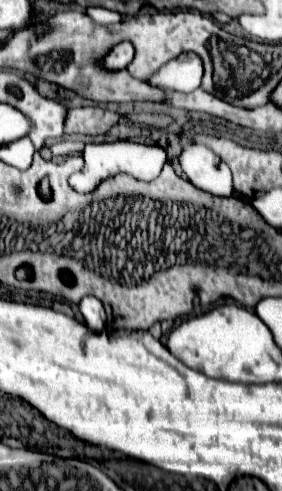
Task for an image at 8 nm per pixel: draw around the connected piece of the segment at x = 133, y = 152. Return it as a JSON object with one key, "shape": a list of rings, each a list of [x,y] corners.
{"shape":[[[116,140],[116,142],[102,142],[102,144],[86,144],[84,160],[86,160],[86,166],[84,166],[82,174],[74,174],[70,178],[70,184],[78,192],[92,192],[96,188],[96,184],[100,184],[100,180],[110,178],[118,172],[126,172],[144,182],[154,180],[160,174],[162,166],[166,164],[166,152],[160,146],[136,144],[130,140]]]}

